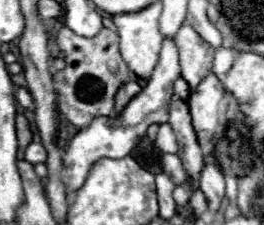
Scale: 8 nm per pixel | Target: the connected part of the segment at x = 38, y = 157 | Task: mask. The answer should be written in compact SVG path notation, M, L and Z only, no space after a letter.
M31 141L27 145L27 149L25 149L25 161L29 161L29 163L45 163L45 159L47 159L45 147L41 143Z

